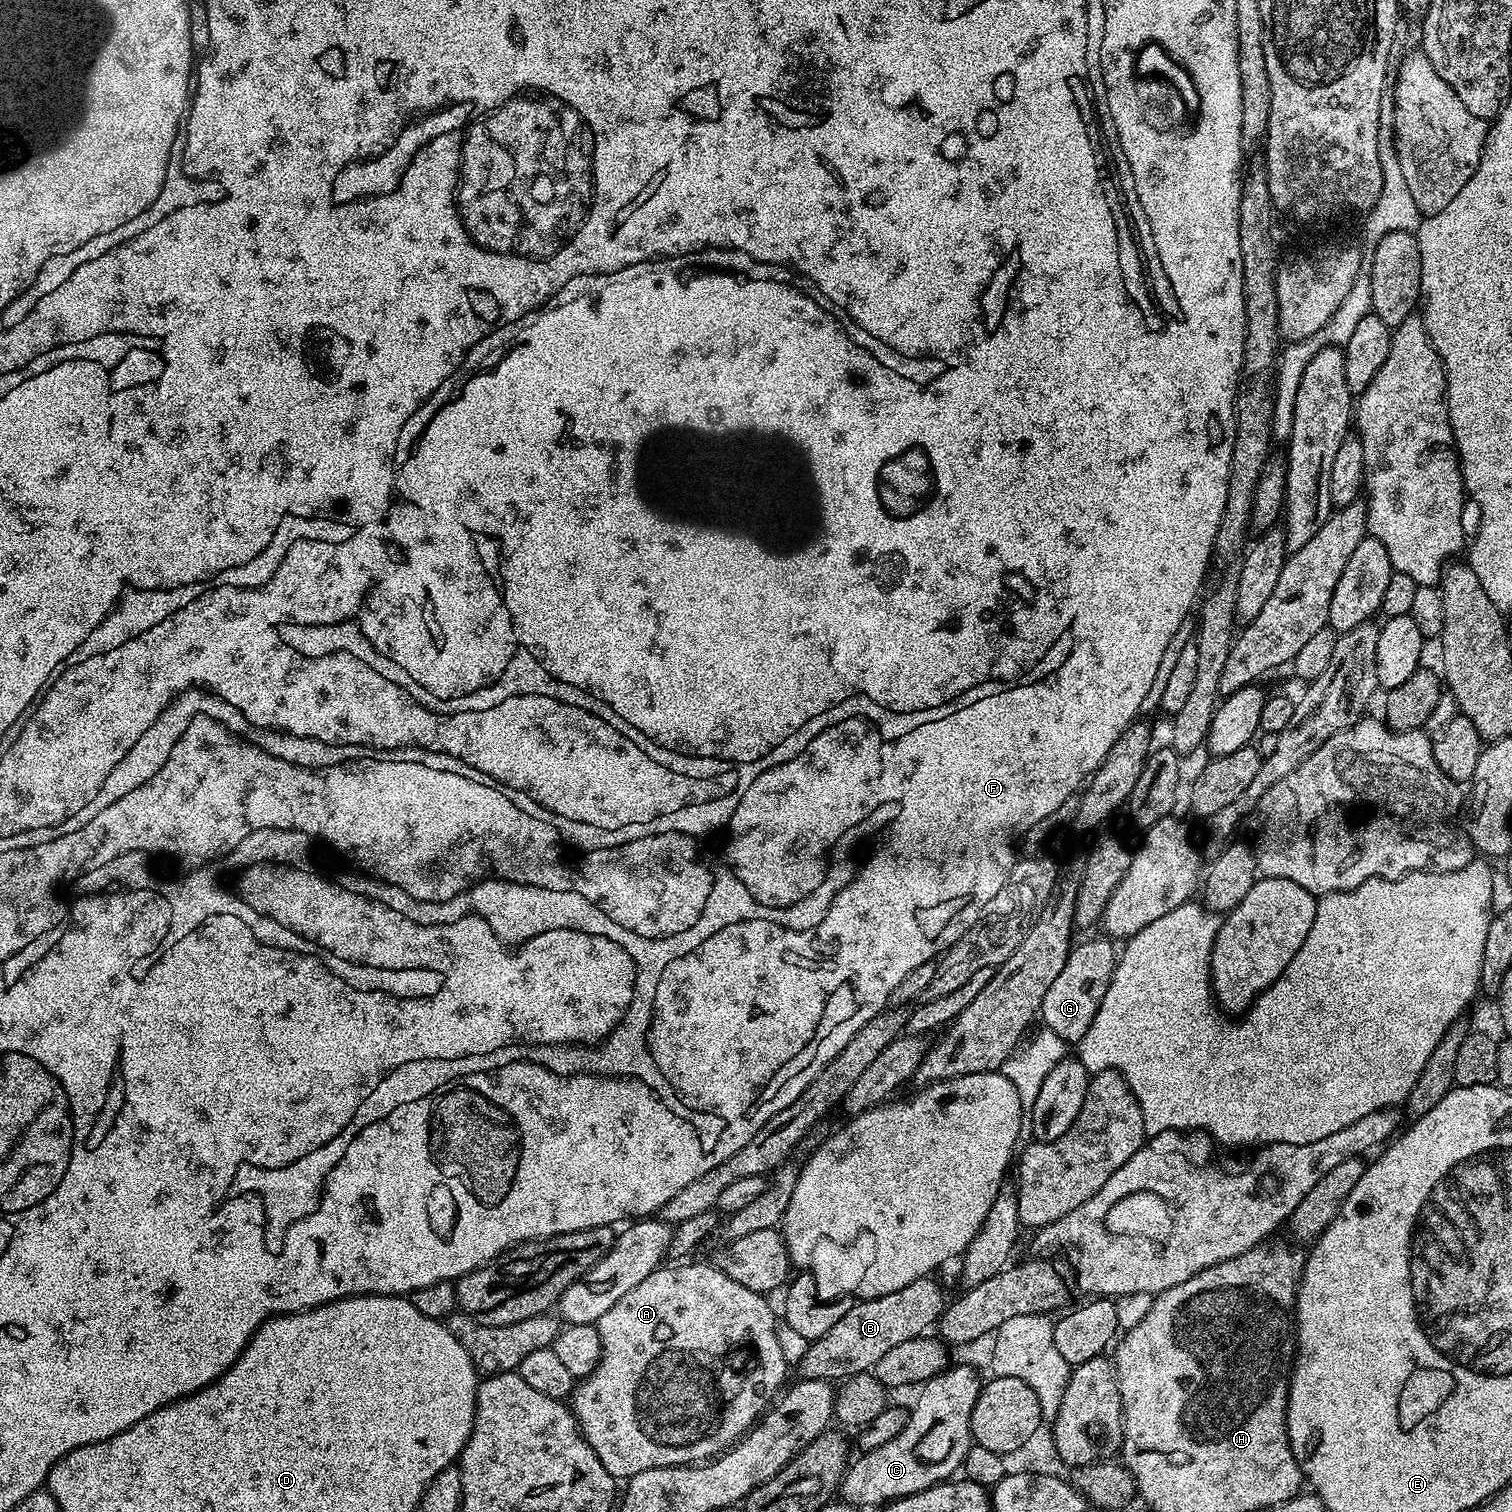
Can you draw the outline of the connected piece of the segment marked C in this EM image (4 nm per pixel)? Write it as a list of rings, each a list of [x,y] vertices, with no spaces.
[[[957,1363],[949,1367],[947,1371],[938,1373],[922,1384],[919,1389],[920,1401],[911,1405],[910,1415],[906,1422],[906,1430],[898,1434],[898,1438],[890,1438],[886,1446],[878,1446],[865,1451],[851,1461],[850,1467],[844,1474],[844,1483],[840,1485],[838,1492],[849,1504],[872,1508],[888,1504],[892,1500],[902,1498],[906,1494],[914,1494],[918,1490],[926,1490],[935,1484],[942,1484],[945,1480],[951,1480],[961,1471],[964,1459],[974,1443],[970,1428],[971,1414],[982,1387],[981,1373],[975,1368],[963,1363]]]

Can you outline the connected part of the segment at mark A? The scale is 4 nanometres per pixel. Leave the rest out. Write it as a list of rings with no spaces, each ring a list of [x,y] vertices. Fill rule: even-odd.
[[[680,1262],[672,1266],[676,1268],[656,1268],[650,1278],[638,1282],[638,1286],[630,1290],[630,1294],[618,1298],[618,1302],[614,1302],[614,1306],[610,1306],[610,1310],[602,1314],[600,1321],[595,1324],[602,1338],[602,1358],[594,1371],[577,1383],[570,1397],[570,1407],[576,1416],[576,1423],[580,1425],[580,1433],[590,1442],[602,1466],[606,1466],[606,1470],[610,1470],[610,1474],[617,1478],[629,1478],[651,1468],[695,1465],[697,1462],[711,1461],[732,1448],[768,1412],[770,1405],[785,1387],[784,1379],[788,1376],[790,1365],[782,1352],[778,1312],[768,1305],[769,1297],[763,1292],[746,1290],[746,1286],[741,1286],[734,1282],[734,1278],[722,1274],[722,1270],[718,1270],[715,1263],[688,1263],[692,1262]]]

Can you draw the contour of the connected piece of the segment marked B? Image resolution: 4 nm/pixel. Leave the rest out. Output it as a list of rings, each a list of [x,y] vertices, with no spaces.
[[[932,1276],[918,1278],[910,1282],[910,1286],[902,1286],[902,1290],[894,1290],[894,1294],[882,1294],[882,1298],[853,1303],[852,1308],[846,1310],[846,1315],[833,1328],[826,1330],[822,1338],[811,1341],[806,1354],[800,1359],[798,1371],[801,1373],[799,1375],[805,1380],[843,1382],[850,1376],[871,1373],[878,1360],[885,1357],[894,1346],[901,1345],[902,1342],[910,1339],[923,1337],[929,1331],[927,1328],[935,1329],[945,1307],[944,1292],[940,1289],[939,1282]]]

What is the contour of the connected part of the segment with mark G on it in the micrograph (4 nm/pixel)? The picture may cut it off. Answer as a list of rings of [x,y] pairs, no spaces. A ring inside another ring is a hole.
[[[1102,938],[1077,943],[1073,947],[1061,973],[1054,978],[1050,989],[1046,990],[1040,1007],[1038,1014],[1041,1023],[1066,1044],[1078,1044],[1085,1036],[1109,990],[1116,969],[1118,950],[1114,948],[1115,943],[1111,939]]]

